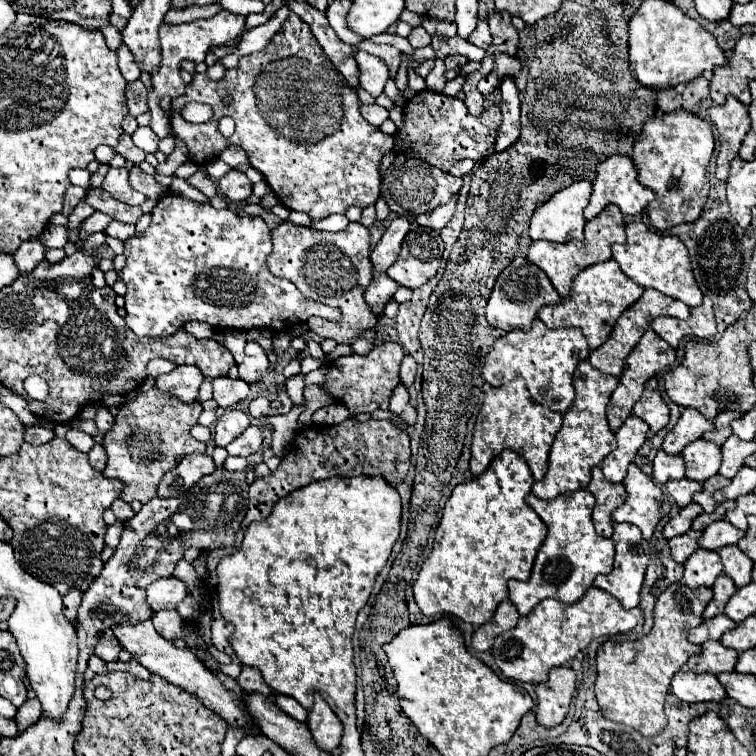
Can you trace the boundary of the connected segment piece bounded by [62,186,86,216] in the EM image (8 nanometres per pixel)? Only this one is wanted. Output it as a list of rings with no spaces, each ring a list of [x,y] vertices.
[[[70,186],[70,188],[66,190],[66,196],[64,196],[64,210],[62,210],[64,216],[68,216],[68,214],[76,208],[76,204],[84,200],[84,192],[86,192],[86,190],[80,188],[80,186]]]

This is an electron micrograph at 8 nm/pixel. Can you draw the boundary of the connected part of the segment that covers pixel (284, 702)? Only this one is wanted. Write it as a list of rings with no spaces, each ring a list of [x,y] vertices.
[[[274,694],[274,702],[278,704],[280,710],[284,710],[288,716],[296,718],[298,722],[306,722],[306,716],[308,716],[308,710],[300,706],[298,700],[294,700],[292,696],[286,696],[286,694]]]

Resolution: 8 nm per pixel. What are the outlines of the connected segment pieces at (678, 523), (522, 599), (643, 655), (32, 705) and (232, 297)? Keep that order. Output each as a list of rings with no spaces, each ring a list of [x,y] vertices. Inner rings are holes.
[[[692,502],[692,504],[688,504],[688,506],[684,506],[684,508],[682,508],[674,518],[670,518],[670,522],[664,526],[664,530],[662,530],[664,538],[670,540],[670,538],[674,538],[674,536],[686,534],[686,532],[690,530],[692,520],[694,520],[698,514],[702,514],[702,508],[700,508],[698,504]]]
[[[588,490],[560,494],[552,500],[540,500],[528,494],[526,502],[548,526],[548,536],[536,554],[530,578],[526,582],[508,582],[508,598],[522,616],[528,614],[544,598],[556,598],[564,604],[578,602],[592,586],[594,578],[598,574],[608,574],[614,564],[614,542],[610,538],[598,536],[594,530],[594,496]]]
[[[670,584],[656,602],[654,626],[646,636],[630,642],[606,640],[598,648],[596,700],[604,718],[622,722],[642,736],[656,736],[664,730],[664,700],[670,680],[692,654],[700,654],[700,646],[688,642],[688,630],[702,624],[702,612],[710,600],[712,590],[706,586],[692,590],[686,584]]]
[[[32,698],[32,700],[26,700],[20,708],[18,708],[18,714],[16,714],[16,724],[18,724],[18,730],[24,732],[26,728],[30,728],[38,716],[42,714],[42,706],[40,706],[40,700],[38,698]]]
[[[166,194],[158,200],[158,204],[152,210],[152,222],[148,226],[148,230],[142,236],[134,236],[130,240],[124,242],[124,254],[126,254],[126,264],[120,270],[120,280],[126,284],[128,292],[126,292],[126,324],[130,326],[130,330],[134,330],[136,336],[148,336],[148,338],[166,338],[172,336],[184,322],[190,320],[200,320],[200,322],[208,322],[210,326],[214,326],[214,330],[276,330],[276,332],[286,332],[288,328],[292,328],[294,324],[306,322],[310,316],[320,316],[324,320],[340,320],[340,310],[332,308],[332,306],[324,306],[320,302],[312,302],[308,298],[302,296],[302,292],[288,280],[284,278],[276,278],[270,274],[268,266],[266,266],[266,256],[272,252],[272,242],[270,242],[270,228],[266,226],[266,222],[262,218],[252,218],[252,216],[238,216],[230,210],[216,210],[210,204],[194,204],[192,200],[184,198],[184,196],[176,196],[176,194]]]

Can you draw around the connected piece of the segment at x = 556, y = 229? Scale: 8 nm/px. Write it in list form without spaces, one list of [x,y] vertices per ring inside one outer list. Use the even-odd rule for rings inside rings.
[[[580,180],[540,204],[530,220],[530,238],[552,242],[568,242],[572,238],[580,240],[586,224],[582,210],[588,206],[590,192],[592,184],[588,180]]]

